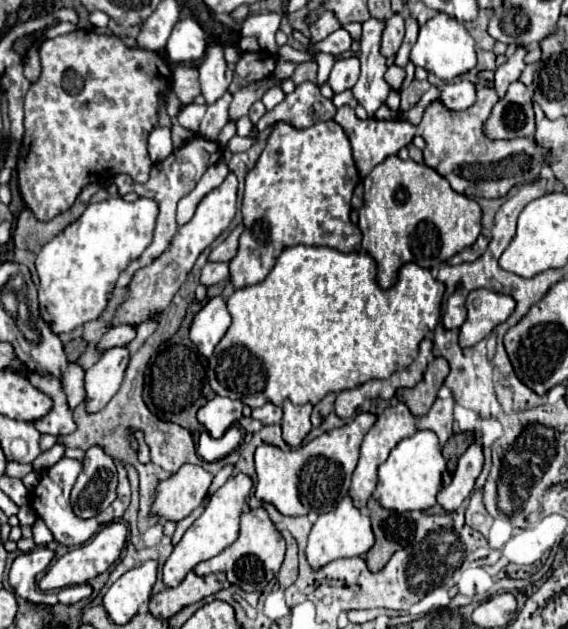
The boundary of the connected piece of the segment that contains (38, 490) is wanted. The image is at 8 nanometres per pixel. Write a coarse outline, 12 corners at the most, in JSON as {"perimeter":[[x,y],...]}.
{"perimeter":[[61,458],[31,492],[31,508],[65,546],[85,544],[131,500],[117,462],[117,500],[93,520],[73,514],[69,492],[81,460]]}

